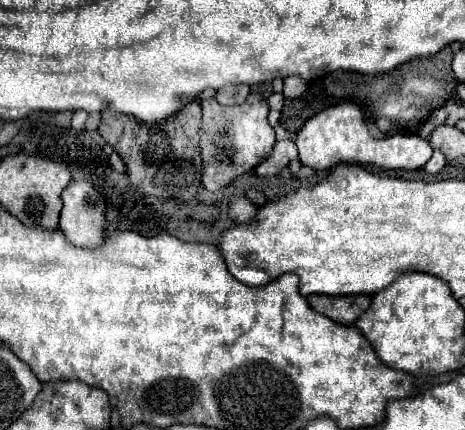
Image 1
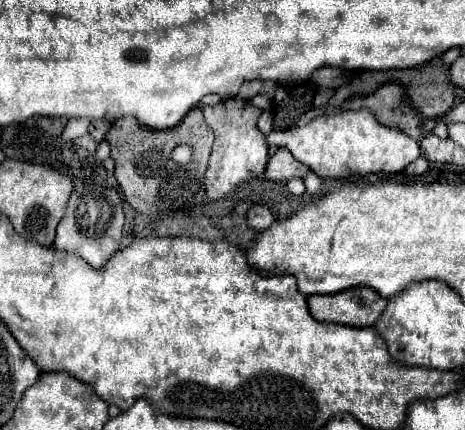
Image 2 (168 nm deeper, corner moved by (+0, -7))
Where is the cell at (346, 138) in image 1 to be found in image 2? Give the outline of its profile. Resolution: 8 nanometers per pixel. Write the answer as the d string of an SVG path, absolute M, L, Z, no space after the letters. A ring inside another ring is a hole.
M370 109L342 111L332 115L320 115L308 121L298 131L272 131L266 135L268 145L286 147L296 159L308 165L318 177L342 179L352 173L398 173L406 165L414 163L420 157L420 145L408 137L398 127L388 127L380 123Z

